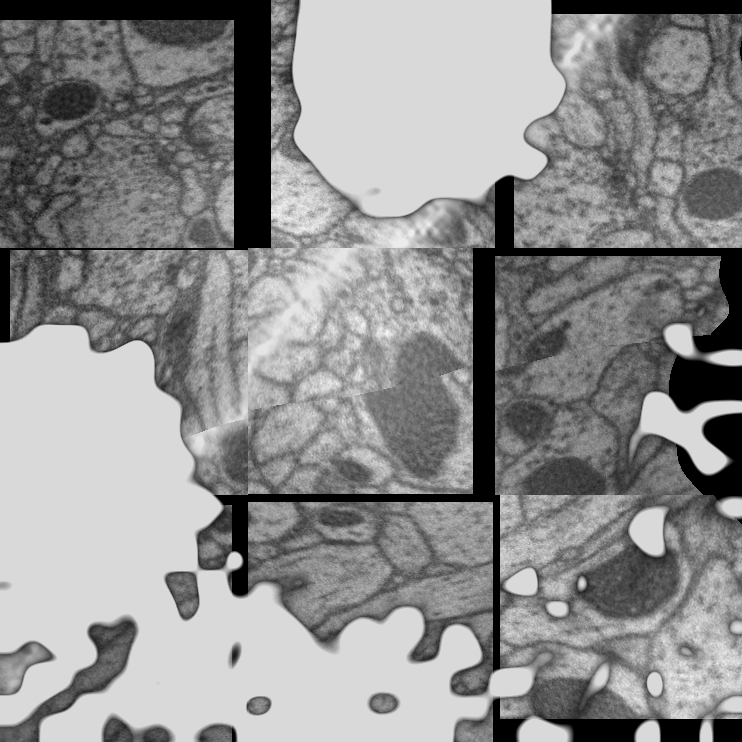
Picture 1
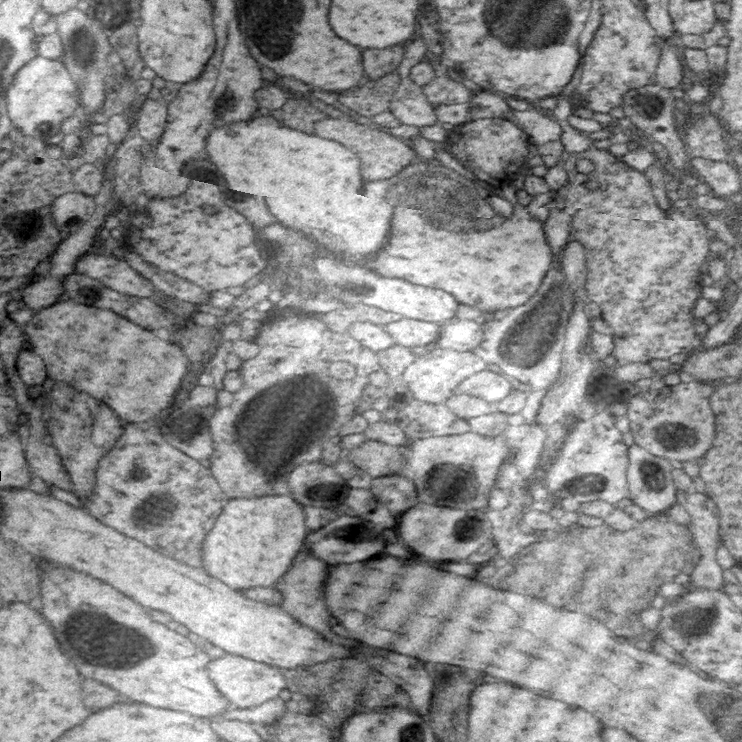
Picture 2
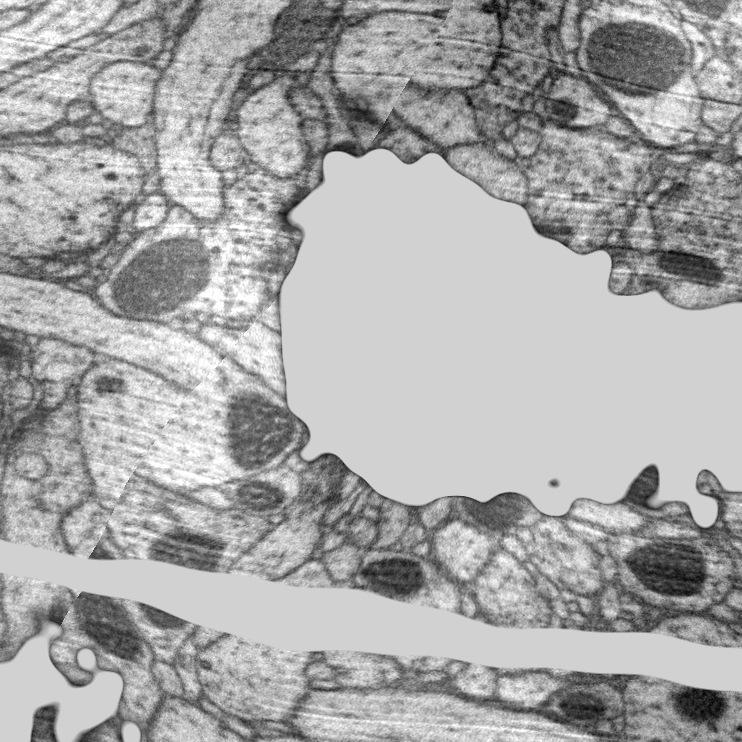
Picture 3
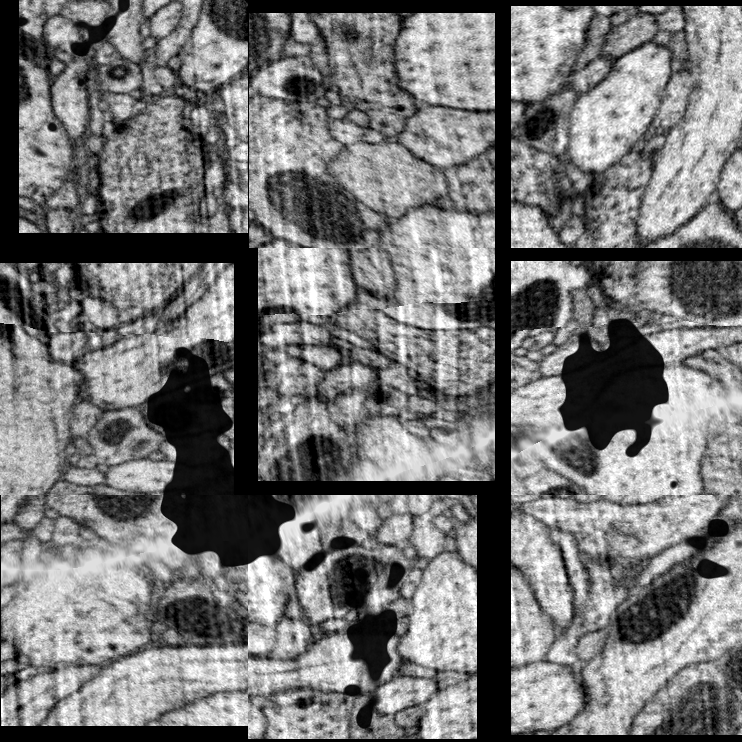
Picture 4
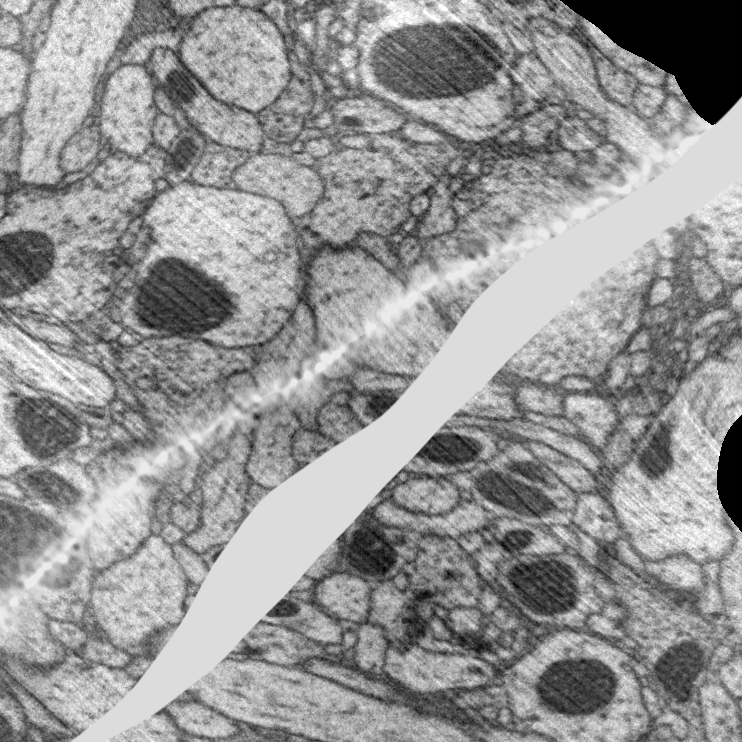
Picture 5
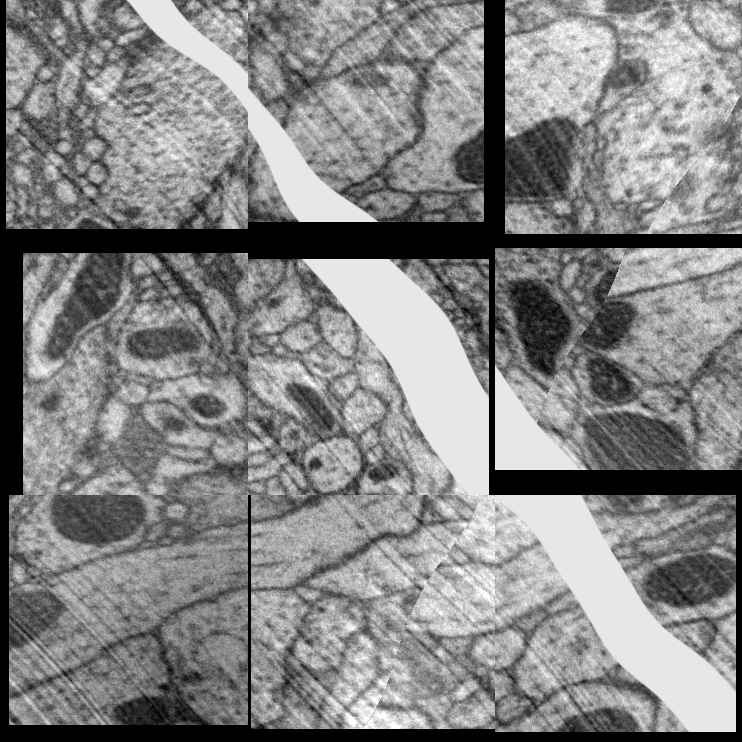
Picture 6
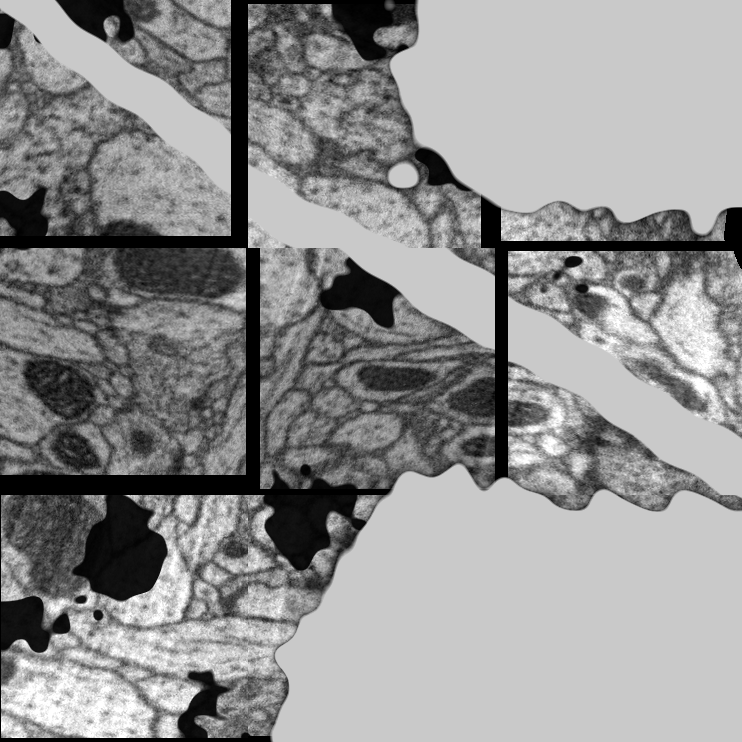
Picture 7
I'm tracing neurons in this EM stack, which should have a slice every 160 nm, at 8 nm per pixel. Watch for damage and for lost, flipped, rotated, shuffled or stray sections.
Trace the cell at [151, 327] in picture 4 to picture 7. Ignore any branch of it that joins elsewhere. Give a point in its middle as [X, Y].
[622, 339]

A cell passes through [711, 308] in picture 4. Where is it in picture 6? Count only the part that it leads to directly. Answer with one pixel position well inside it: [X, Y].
[690, 115]

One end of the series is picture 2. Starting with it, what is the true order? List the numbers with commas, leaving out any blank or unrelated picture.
2, 1, 6, 7, 5, 3, 4

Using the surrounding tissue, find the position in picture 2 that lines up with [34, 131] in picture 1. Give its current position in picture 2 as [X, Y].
[683, 138]

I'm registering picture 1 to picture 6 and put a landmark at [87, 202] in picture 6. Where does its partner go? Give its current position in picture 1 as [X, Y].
[65, 283]

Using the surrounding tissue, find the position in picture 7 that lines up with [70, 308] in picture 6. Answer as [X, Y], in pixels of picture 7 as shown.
[658, 355]

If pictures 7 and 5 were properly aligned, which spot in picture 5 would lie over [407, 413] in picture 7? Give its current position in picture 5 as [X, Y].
[441, 479]

